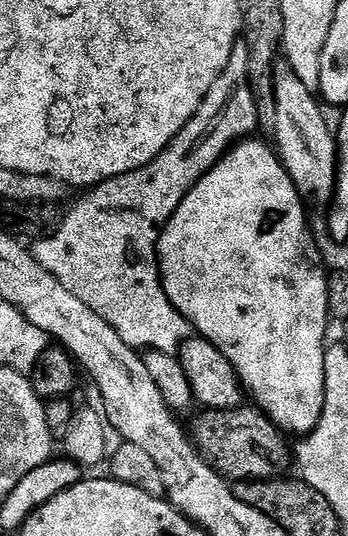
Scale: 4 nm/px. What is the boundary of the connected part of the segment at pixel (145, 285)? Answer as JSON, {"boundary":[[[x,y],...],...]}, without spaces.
{"boundary":[[[237,42],[226,70],[210,86],[210,94],[190,122],[144,168],[106,182],[83,193],[84,201],[59,221],[51,234],[35,241],[30,251],[44,269],[70,294],[82,298],[126,342],[137,350],[175,353],[190,336],[188,319],[170,302],[160,281],[158,230],[178,210],[182,198],[233,144],[257,131],[256,99],[250,90],[248,45]]]}

